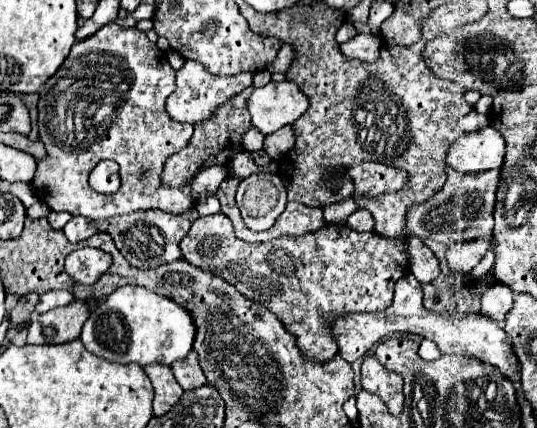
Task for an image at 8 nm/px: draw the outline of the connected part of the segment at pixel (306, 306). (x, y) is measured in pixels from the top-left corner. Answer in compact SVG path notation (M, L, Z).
M216 213L196 219L188 235L182 239L180 247L188 263L224 277L226 281L236 285L236 289L248 299L266 305L276 317L282 319L286 329L298 337L298 347L302 349L302 353L318 361L328 361L332 353L338 351L328 323L338 315L354 311L384 311L392 305L394 283L408 271L408 259L404 253L406 237L386 239L376 233L356 233L346 225L324 225L322 229L300 237L282 235L266 243L248 243L234 235L228 217Z

